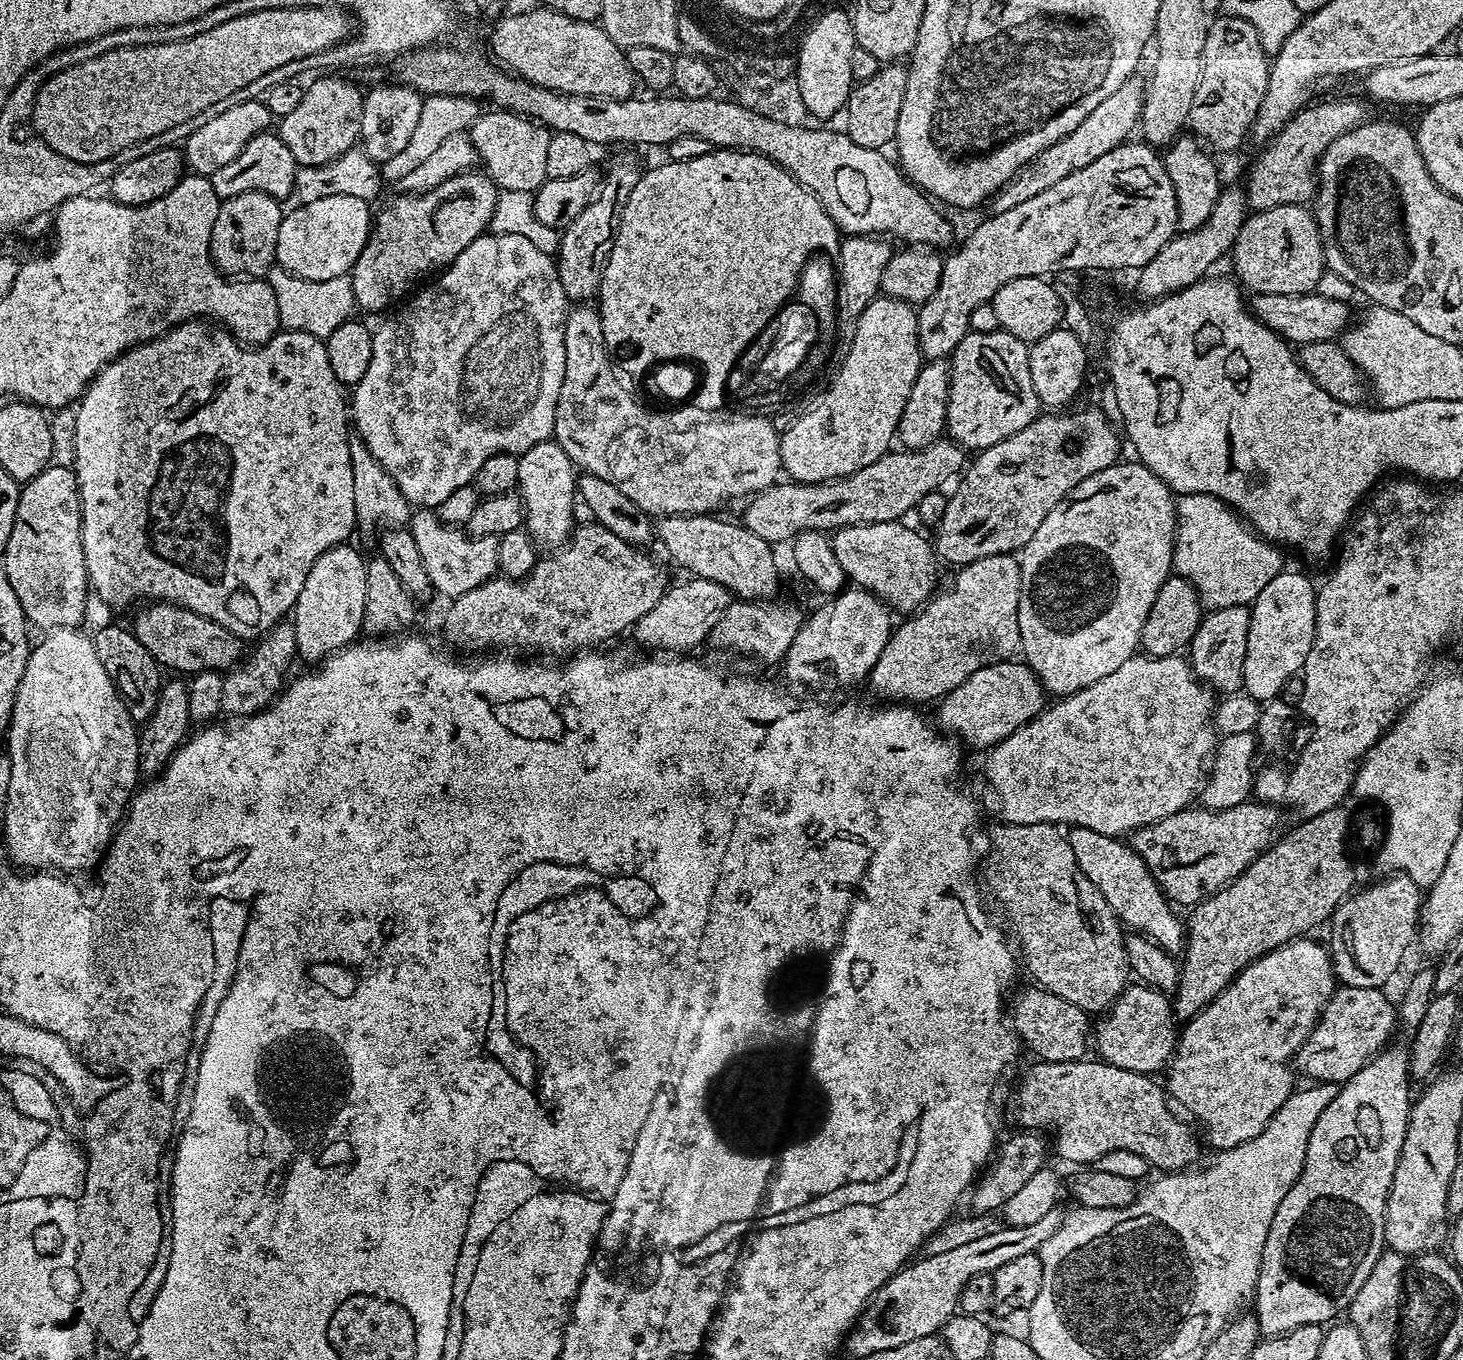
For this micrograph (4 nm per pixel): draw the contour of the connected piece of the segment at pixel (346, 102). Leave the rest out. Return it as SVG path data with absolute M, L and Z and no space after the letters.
M324 74L306 90L302 103L285 116L279 117L278 135L294 154L297 165L318 166L338 158L357 147L362 126L364 92L356 84L343 80L340 74Z

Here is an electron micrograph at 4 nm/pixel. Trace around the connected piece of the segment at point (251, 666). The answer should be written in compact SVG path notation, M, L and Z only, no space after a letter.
M281 622L271 629L264 637L261 637L253 645L254 650L239 661L235 668L224 676L222 686L222 709L229 712L229 717L243 718L253 716L256 712L262 712L281 691L280 679L284 676L292 658L297 655L296 635L290 622Z

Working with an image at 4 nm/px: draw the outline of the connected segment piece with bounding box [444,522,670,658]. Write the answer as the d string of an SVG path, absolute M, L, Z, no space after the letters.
M587 522L572 537L567 537L568 544L561 543L553 556L537 559L536 564L530 570L530 574L526 574L520 580L510 580L507 576L500 574L495 578L487 580L482 586L474 586L474 590L466 590L466 594L455 597L451 601L452 604L448 608L448 613L444 616L444 636L453 644L456 648L461 648L464 652L480 652L483 648L494 648L490 650L512 650L508 648L517 648L517 653L530 654L526 652L549 652L549 657L552 658L571 658L577 654L583 654L589 650L599 649L600 644L604 644L607 640L615 638L619 632L627 633L631 629L632 625L638 622L638 618L642 618L642 614L647 614L658 603L658 598L662 598L662 594L667 592L670 587L670 579L647 556L647 551L641 550L637 545L627 544L622 542L622 538L618 538L618 534L614 534L609 528L602 527L601 524L595 522Z

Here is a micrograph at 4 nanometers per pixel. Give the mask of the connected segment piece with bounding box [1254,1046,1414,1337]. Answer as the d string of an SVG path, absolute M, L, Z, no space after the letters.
M1388 1046L1377 1052L1372 1059L1366 1062L1366 1066L1362 1066L1362 1070L1358 1070L1358 1074L1354 1074L1337 1087L1334 1102L1330 1102L1330 1106L1326 1106L1326 1110L1322 1110L1322 1114L1318 1114L1318 1122L1314 1122L1314 1130L1310 1132L1310 1142L1306 1146L1306 1158L1300 1171L1300 1177L1294 1182L1294 1186L1290 1186L1286 1198L1282 1198L1282 1202L1278 1202L1278 1210L1274 1210L1274 1218L1270 1222L1270 1234L1266 1234L1266 1246L1262 1246L1262 1262L1258 1270L1258 1282L1254 1293L1254 1305L1256 1304L1254 1315L1261 1333L1265 1337L1281 1336L1283 1332L1289 1332L1298 1326L1310 1324L1324 1326L1335 1321L1339 1317L1336 1316L1339 1312L1340 1315L1347 1313L1349 1306L1352 1305L1352 1299L1356 1297L1358 1290L1362 1290L1362 1282L1366 1282L1366 1278L1370 1278L1370 1270L1374 1270L1378 1258L1386 1251L1384 1211L1388 1205L1388 1191L1392 1189L1394 1182L1394 1170L1398 1166L1398 1158L1402 1154L1402 1142L1406 1138L1408 1115L1412 1113L1414 1103L1413 1093L1408 1093L1408 1084L1410 1085L1409 1049L1407 1047L1392 1047Z

